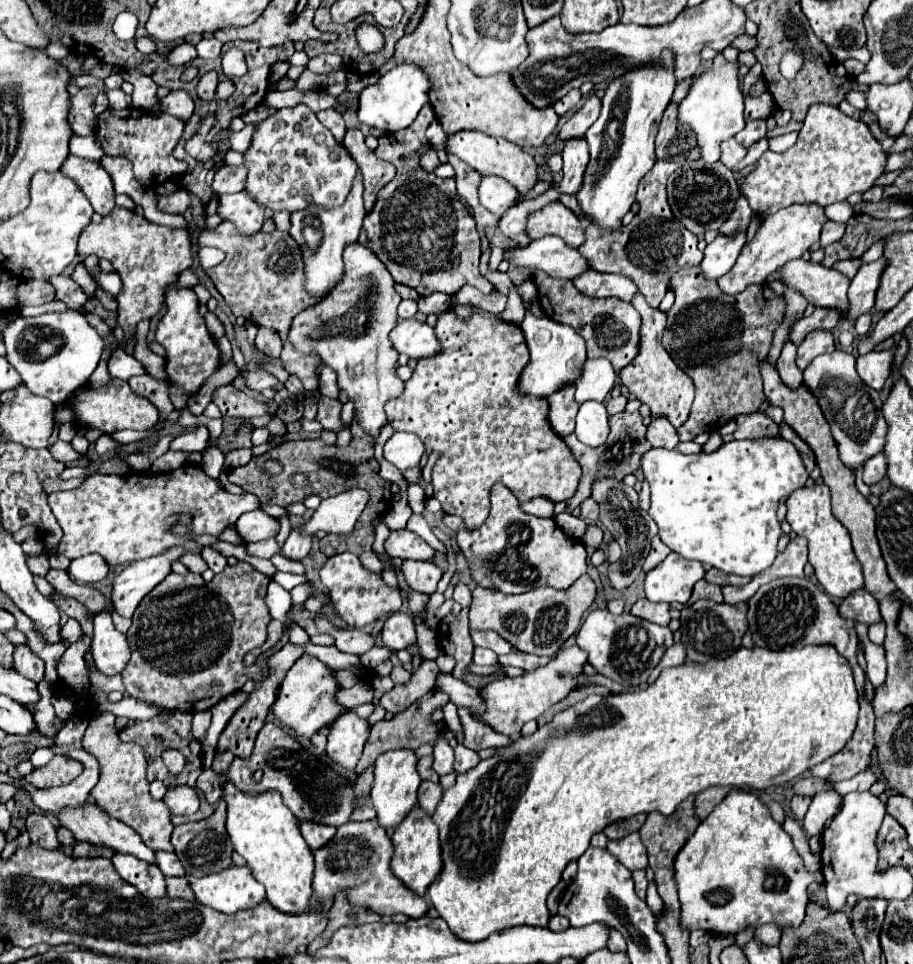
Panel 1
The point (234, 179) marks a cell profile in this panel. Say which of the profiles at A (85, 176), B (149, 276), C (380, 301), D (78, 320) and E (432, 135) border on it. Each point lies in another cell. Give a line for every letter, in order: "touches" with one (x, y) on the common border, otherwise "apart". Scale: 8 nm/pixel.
A: apart
B: apart
C: apart
D: apart
E: apart

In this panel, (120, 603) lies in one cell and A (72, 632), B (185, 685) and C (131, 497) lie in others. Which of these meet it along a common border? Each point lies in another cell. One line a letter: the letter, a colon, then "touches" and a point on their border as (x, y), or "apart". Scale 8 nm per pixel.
A: apart
B: touches (148, 594)
C: touches (148, 557)

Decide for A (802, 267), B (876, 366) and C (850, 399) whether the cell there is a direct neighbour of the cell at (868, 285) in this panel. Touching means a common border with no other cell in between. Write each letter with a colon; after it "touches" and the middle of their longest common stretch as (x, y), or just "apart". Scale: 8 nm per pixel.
A: touches (848, 299)
B: apart
C: apart

